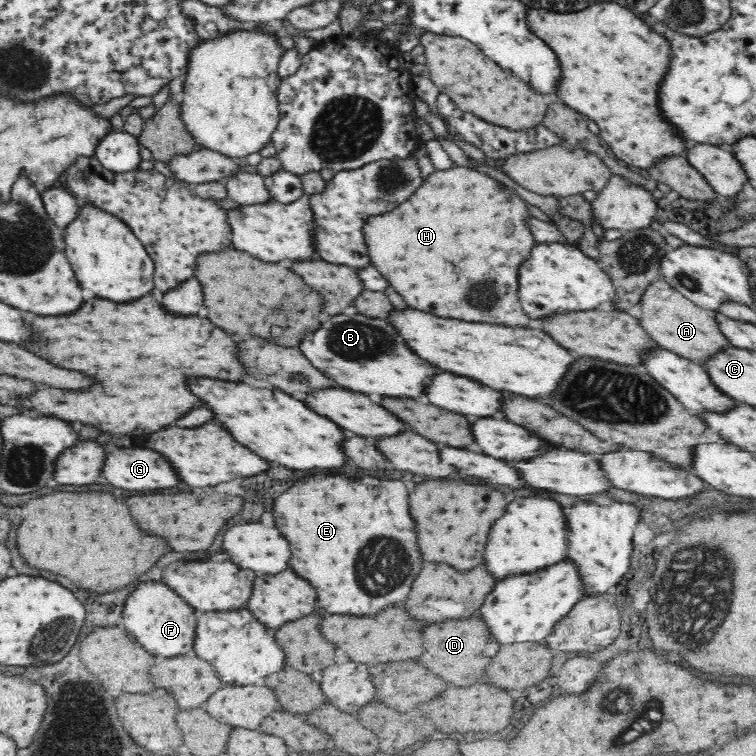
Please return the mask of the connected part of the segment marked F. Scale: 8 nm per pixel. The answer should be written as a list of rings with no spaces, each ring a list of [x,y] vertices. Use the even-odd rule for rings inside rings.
[[[144,582],[126,598],[122,608],[122,622],[124,628],[150,654],[172,658],[192,650],[194,632],[196,632],[194,610],[180,596],[176,596],[176,592],[172,592],[168,586],[162,586],[158,582]]]

